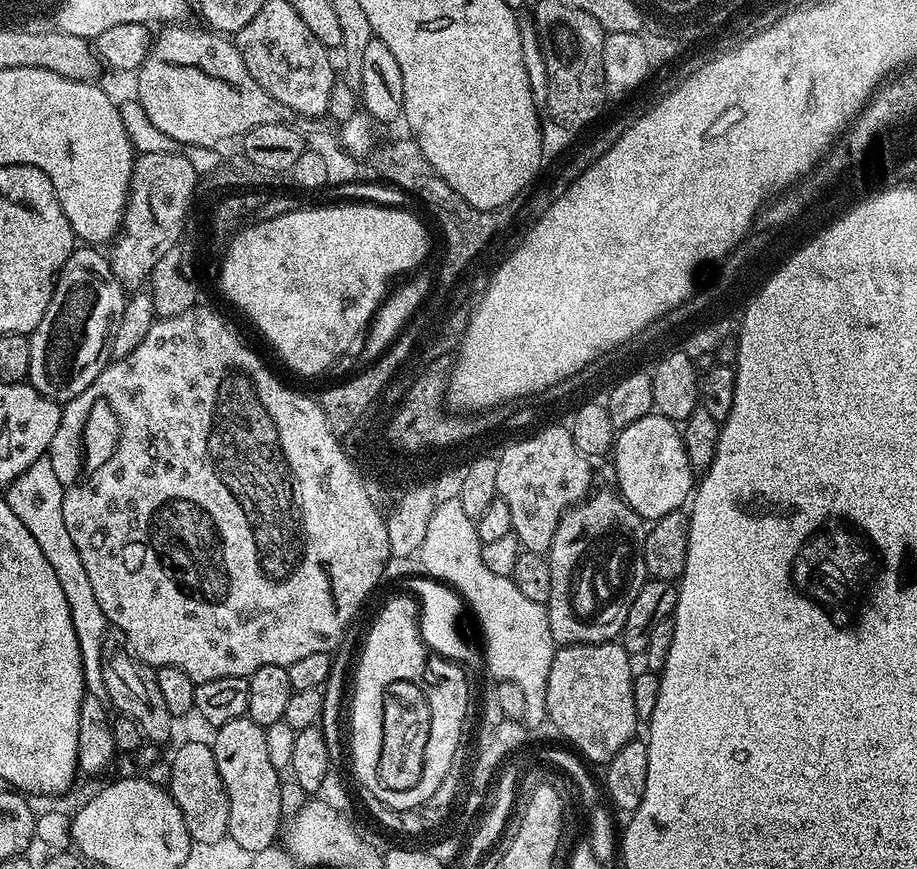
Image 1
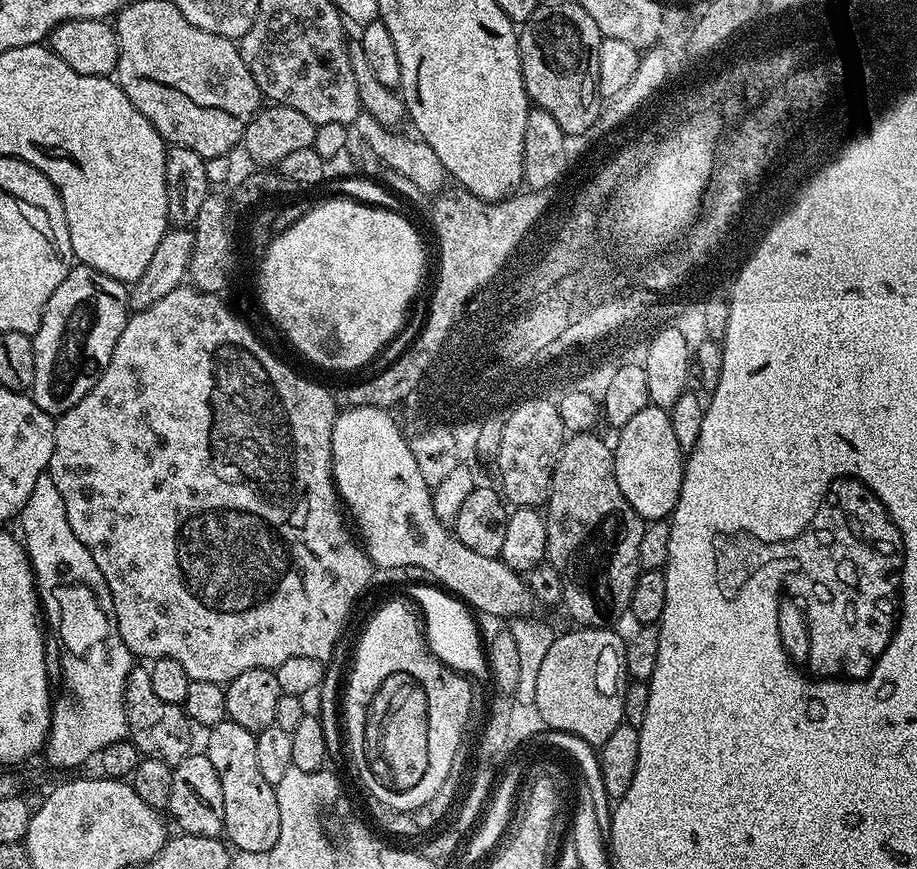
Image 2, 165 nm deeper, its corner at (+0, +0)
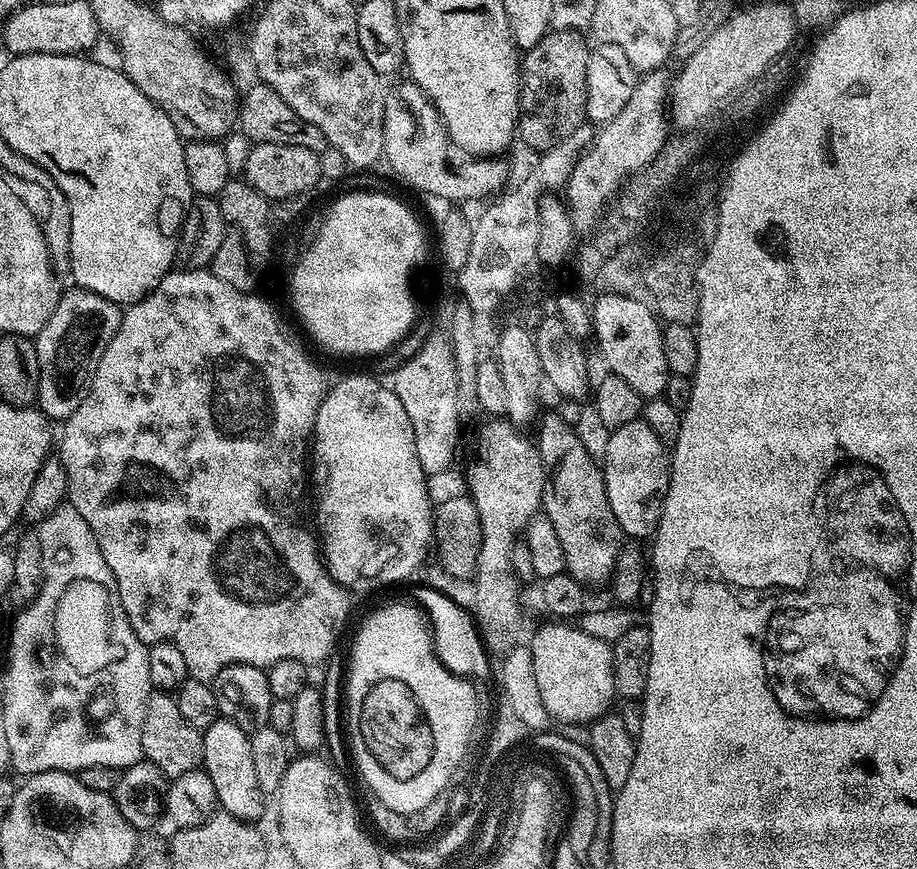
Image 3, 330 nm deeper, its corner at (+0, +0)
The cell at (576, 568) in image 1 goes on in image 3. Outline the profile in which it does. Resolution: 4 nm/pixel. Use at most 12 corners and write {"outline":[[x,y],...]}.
{"outline":[[559,414],[538,447],[542,512],[579,584],[611,581],[626,537],[601,461]]}

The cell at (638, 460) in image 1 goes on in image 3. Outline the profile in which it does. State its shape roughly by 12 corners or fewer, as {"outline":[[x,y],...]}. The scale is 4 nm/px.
{"outline":[[644,419],[611,429],[602,455],[620,531],[655,537],[672,477]]}

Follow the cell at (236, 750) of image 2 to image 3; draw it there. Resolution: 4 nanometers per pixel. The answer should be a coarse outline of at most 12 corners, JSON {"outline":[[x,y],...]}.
{"outline":[[223,718],[203,729],[203,770],[227,815],[266,811],[250,735]]}

